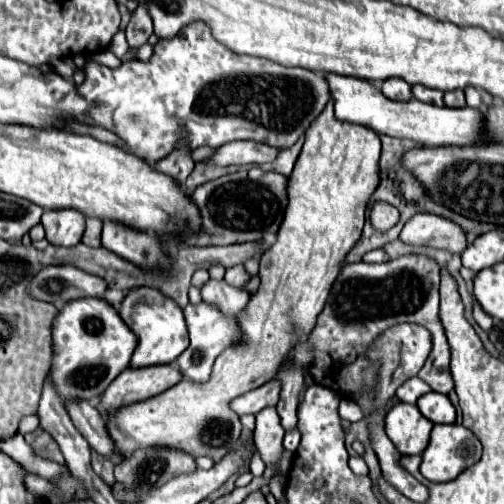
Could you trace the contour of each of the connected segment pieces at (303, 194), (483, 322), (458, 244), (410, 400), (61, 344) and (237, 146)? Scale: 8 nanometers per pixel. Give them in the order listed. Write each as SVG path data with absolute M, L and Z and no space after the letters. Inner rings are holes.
M330 100L324 112L310 124L306 130L306 142L296 160L294 172L288 182L288 208L284 222L278 230L278 240L270 246L260 258L260 288L250 296L246 308L238 316L238 328L242 330L242 340L226 348L214 362L212 378L206 384L190 384L188 380L178 382L170 390L148 398L138 404L120 408L116 414L108 416L108 432L116 444L116 450L124 456L130 456L136 448L142 446L168 446L190 452L192 456L212 456L216 462L234 448L240 438L240 418L230 408L230 402L236 396L242 396L248 390L254 390L268 380L276 378L278 372L294 362L294 346L310 334L316 324L316 316L322 312L324 302L330 294L330 288L340 274L342 262L350 248L358 242L362 226L366 222L366 206L370 196L380 184L378 174L380 160L380 136L362 124L338 120L334 116L334 102Z
M474 302L474 318L476 318L476 322L478 322L478 326L482 328L482 330L490 330L492 328L492 318L480 308L480 304L478 302Z
M418 212L412 216L404 226L400 240L414 246L446 248L458 254L466 248L466 232L456 222L432 212Z
M414 376L414 378L406 380L406 382L398 388L396 396L398 396L402 402L406 402L406 404L416 404L416 400L418 400L420 396L428 394L428 392L430 392L428 384L426 384L424 380L420 380L418 376Z
M98 298L68 302L52 322L52 364L48 372L50 384L62 398L62 404L100 396L108 384L128 368L136 344L136 336L108 302Z
M230 142L218 148L218 152L210 158L212 164L230 166L230 164L264 164L274 162L278 156L278 148L272 148L262 142Z

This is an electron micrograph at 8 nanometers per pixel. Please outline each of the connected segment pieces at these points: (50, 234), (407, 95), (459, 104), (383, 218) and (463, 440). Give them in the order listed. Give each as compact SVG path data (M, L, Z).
M50 210L42 216L46 240L54 246L76 246L84 234L84 216L76 210Z
M384 80L382 94L388 96L390 100L410 100L412 98L410 84L406 84L404 80Z
M458 90L446 92L446 94L444 94L444 104L446 104L448 108L464 108L464 106L466 106L464 92L458 92Z
M376 202L372 208L372 226L378 230L388 230L398 222L398 210L386 202Z
M436 424L430 434L430 444L422 452L422 464L420 472L424 478L432 482L450 482L454 480L460 472L476 464L482 456L482 444L480 440L464 426L460 424Z

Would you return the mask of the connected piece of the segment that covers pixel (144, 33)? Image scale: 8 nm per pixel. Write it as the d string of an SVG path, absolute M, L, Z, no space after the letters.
M138 6L132 12L130 24L126 28L126 40L128 40L130 48L138 48L138 46L146 44L150 34L152 34L152 20L150 20L148 8L146 6Z

